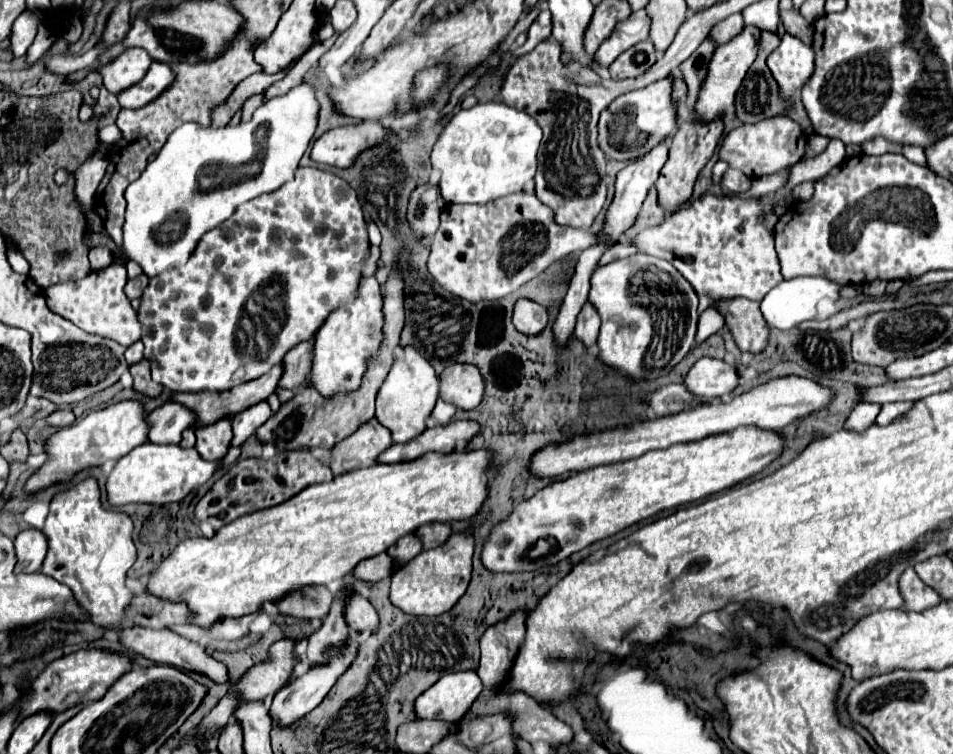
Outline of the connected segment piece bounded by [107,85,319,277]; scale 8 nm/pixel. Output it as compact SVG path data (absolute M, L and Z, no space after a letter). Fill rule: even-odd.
M297 85L293 87L287 95L283 97L275 97L271 101L267 101L265 105L261 105L255 113L253 119L243 123L239 121L237 125L225 125L225 127L199 127L195 123L185 123L181 125L175 133L171 133L171 137L167 139L167 145L159 151L159 155L155 157L153 163L147 165L147 169L143 171L143 175L133 181L127 191L125 191L125 199L127 199L127 213L125 213L125 225L123 225L123 247L119 249L112 239L107 239L107 248L114 252L117 256L120 253L127 255L129 259L137 261L143 267L143 273L147 277L155 277L157 273L163 273L169 267L181 265L187 261L187 257L193 253L195 245L199 243L199 239L213 227L221 225L223 221L227 221L233 211L263 193L271 193L275 189L279 189L283 183L291 181L299 159L303 157L303 153L309 147L309 141L315 133L317 127L317 99L315 93L309 85ZM257 131L263 131L261 141L257 141ZM261 155L261 171L257 175L251 177L243 177L239 183L233 183L225 189L211 189L211 191L199 191L199 171L203 167L209 165L227 165L227 167L241 167L253 159L257 159Z

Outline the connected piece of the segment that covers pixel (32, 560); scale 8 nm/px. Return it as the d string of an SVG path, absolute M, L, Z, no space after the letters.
M25 529L21 531L15 541L15 555L17 565L15 571L39 571L41 563L47 555L47 537L39 529Z

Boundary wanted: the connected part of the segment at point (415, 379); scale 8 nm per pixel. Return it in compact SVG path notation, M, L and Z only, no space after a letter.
M405 347L403 359L393 363L385 383L379 389L375 419L391 431L395 443L407 443L427 429L427 417L435 407L437 395L439 387L431 363L415 347Z

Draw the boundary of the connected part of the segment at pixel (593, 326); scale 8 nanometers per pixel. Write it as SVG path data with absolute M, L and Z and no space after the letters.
M585 303L579 317L577 317L577 325L575 325L575 335L579 341L583 341L585 347L595 345L597 335L599 335L599 315L597 311Z

